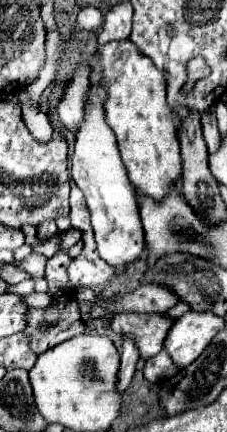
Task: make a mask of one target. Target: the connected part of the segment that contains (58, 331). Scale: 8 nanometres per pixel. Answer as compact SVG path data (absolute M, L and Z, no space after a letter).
M73 291L59 295L57 301L47 309L29 309L27 321L29 325L25 333L29 335L31 349L37 355L85 331L79 303Z

